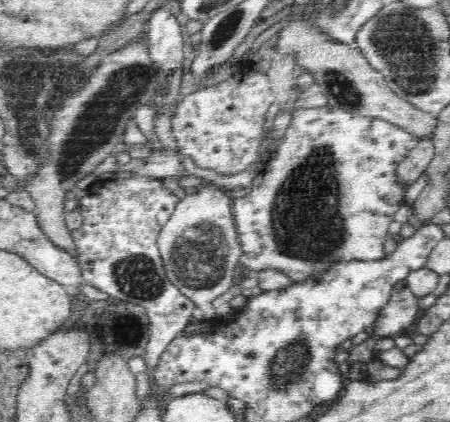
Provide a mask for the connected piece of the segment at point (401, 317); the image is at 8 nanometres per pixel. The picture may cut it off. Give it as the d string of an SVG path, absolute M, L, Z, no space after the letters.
M404 280L396 285L390 302L382 308L370 330L379 337L402 335L415 322L415 318L421 315L419 300Z

